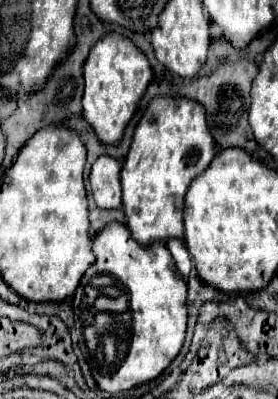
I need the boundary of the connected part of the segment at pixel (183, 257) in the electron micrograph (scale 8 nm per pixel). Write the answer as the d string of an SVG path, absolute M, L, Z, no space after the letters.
M173 239L173 241L167 241L167 249L171 251L171 255L175 259L175 265L181 271L181 275L187 277L189 271L193 269L193 263L191 263L191 255L189 255L185 243L181 239Z

